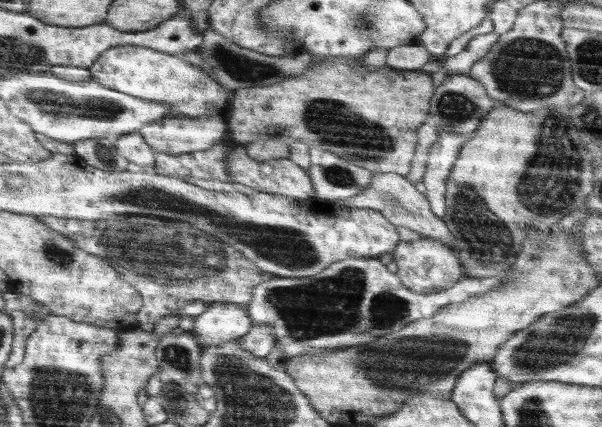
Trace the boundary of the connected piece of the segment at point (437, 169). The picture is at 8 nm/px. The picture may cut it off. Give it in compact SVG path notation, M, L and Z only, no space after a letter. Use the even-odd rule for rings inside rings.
M439 130L439 138L432 145L428 154L427 168L423 175L426 187L425 196L430 209L438 216L446 215L446 182L462 146L473 134L457 134L452 130Z

